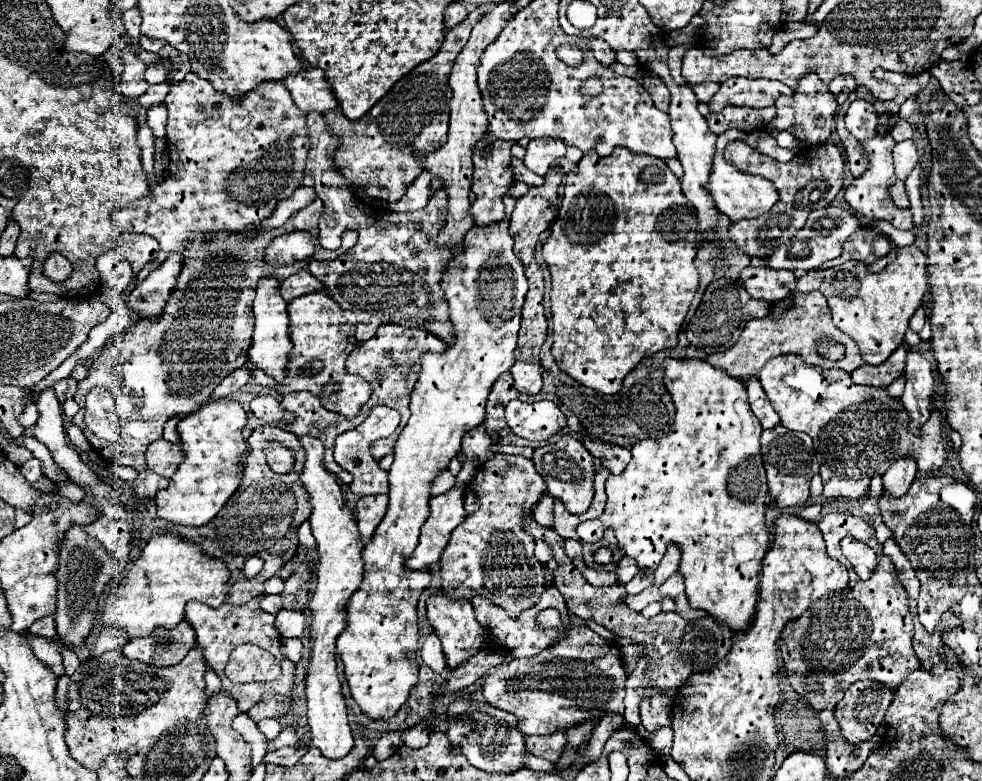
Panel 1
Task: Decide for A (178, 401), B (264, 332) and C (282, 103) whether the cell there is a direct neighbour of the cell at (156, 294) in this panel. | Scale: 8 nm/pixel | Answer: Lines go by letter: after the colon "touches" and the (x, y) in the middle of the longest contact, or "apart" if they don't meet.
A: touches (162, 311)
B: apart
C: touches (158, 266)

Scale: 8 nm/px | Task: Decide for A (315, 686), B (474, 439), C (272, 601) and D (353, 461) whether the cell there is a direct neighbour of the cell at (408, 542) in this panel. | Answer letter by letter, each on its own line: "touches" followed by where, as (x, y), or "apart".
A: touches (348, 600)
B: touches (467, 433)
C: apart
D: touches (387, 482)

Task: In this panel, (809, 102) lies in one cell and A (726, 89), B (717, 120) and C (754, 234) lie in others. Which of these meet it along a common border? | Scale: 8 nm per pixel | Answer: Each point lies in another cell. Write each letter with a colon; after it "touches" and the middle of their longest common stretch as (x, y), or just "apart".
A: touches (783, 95)
B: touches (775, 114)
C: touches (815, 145)

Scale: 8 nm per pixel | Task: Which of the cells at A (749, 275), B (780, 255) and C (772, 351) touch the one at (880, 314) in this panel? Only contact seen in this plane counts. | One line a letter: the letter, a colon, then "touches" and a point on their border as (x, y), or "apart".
A: touches (795, 283)
B: touches (812, 269)
C: touches (833, 322)

